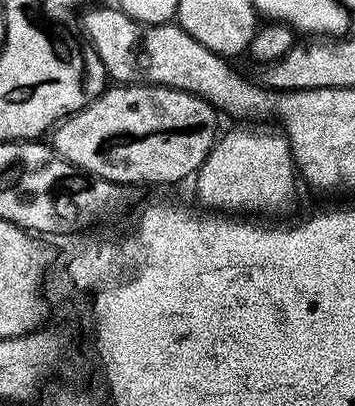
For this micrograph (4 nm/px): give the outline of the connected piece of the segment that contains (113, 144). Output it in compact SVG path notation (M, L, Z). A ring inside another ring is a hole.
M116 83L111 86L113 89L105 91L101 97L93 99L89 105L81 104L76 112L68 114L62 121L57 121L51 130L50 149L55 153L61 161L68 162L73 170L79 171L81 174L87 175L92 179L102 181L112 181L115 185L121 187L129 187L128 185L172 185L175 181L184 181L191 178L202 167L202 163L206 159L206 155L216 145L218 136L218 128L216 129L217 110L208 102L203 101L201 97L197 97L194 93L185 93L183 89L170 89L162 85L150 85L147 83Z

